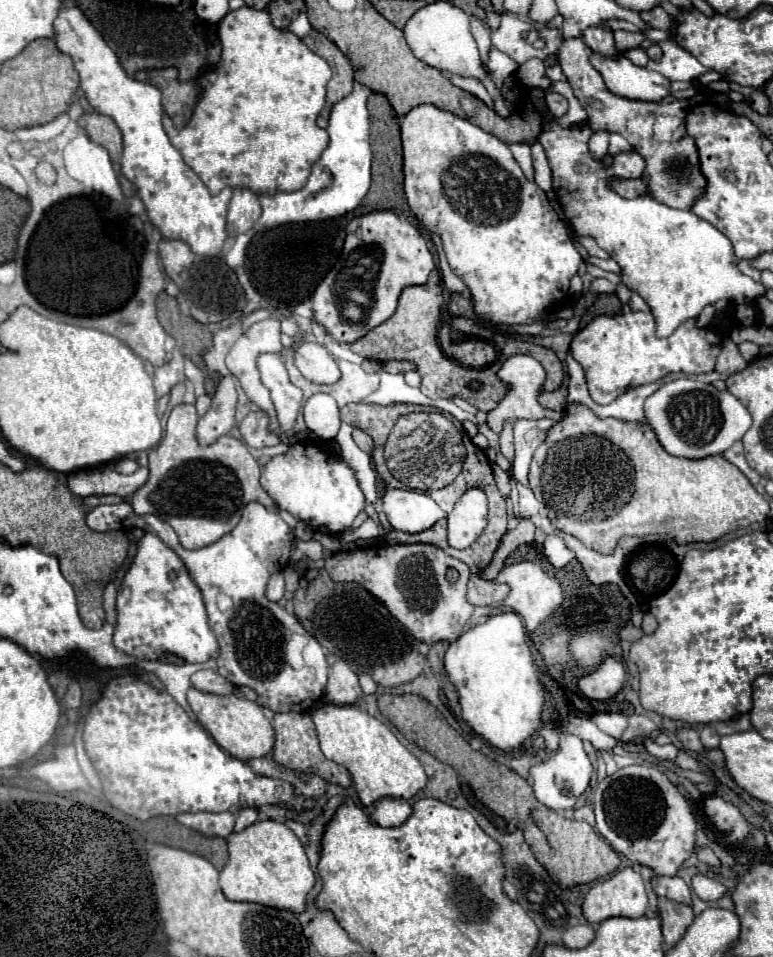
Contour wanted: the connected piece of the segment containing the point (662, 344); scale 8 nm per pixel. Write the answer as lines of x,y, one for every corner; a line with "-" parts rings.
626,312
618,316
598,316
594,318
584,330
574,334
572,338
572,356
582,364
586,372
586,382
590,396
596,404
610,404
614,398
618,398
620,392
642,386
644,382
656,382
656,378
662,378
670,372
684,372
684,374
702,374
714,370
714,356
720,352
720,338
704,328
696,328
694,320
684,322
672,336
668,338
656,338
654,336
654,318
650,312

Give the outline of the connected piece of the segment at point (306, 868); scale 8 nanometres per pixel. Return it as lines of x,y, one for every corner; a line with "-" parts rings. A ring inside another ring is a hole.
262,820
228,836
228,862
220,872
220,886
228,900
256,902
270,908
304,912
306,896
316,884
308,856
296,834
280,822

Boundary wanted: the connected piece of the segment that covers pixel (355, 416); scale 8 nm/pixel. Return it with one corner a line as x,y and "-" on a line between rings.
348,404
340,410
340,418
364,432
368,432
374,440
374,466
380,478
388,484
388,488
394,486
394,476
388,472
384,462
384,442
390,432
390,428
398,420
398,404
392,406
376,406
376,404

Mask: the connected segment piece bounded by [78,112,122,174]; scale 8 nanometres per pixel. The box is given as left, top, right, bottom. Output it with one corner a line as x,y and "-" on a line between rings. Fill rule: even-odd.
92,112
84,114
78,124
86,130
88,138
100,146
104,146
110,154
110,160
114,164
114,170
120,174
120,154
122,154
122,134
116,126
116,122
110,116

